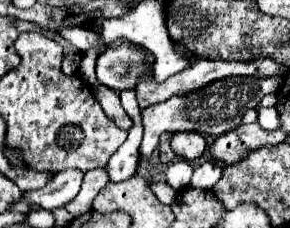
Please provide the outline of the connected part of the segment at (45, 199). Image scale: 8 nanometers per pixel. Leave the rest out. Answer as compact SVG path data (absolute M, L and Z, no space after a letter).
M63 169L45 187L41 187L37 191L27 191L25 199L27 199L27 203L39 205L41 209L47 209L47 211L65 207L79 193L81 179L83 179L81 171Z

